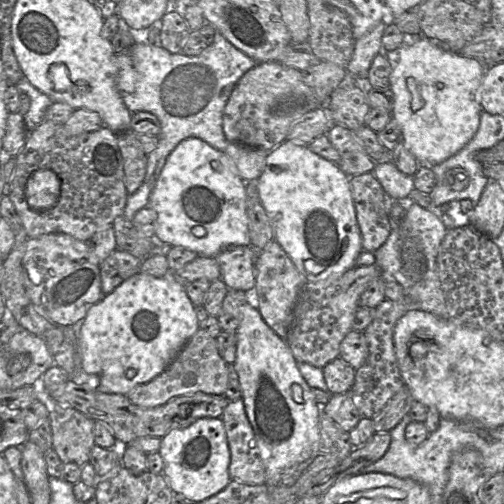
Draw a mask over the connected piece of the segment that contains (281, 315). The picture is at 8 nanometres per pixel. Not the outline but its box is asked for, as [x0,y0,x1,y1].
[256,242,306,339]

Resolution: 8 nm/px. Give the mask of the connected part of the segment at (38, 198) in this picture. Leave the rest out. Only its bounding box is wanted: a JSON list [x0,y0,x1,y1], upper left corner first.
[26,169,61,211]

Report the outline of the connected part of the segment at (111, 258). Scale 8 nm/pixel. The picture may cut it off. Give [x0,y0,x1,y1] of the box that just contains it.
[101,249,143,294]

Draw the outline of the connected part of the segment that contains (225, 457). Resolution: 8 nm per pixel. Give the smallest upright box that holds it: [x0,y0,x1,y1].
[158,418,231,502]

